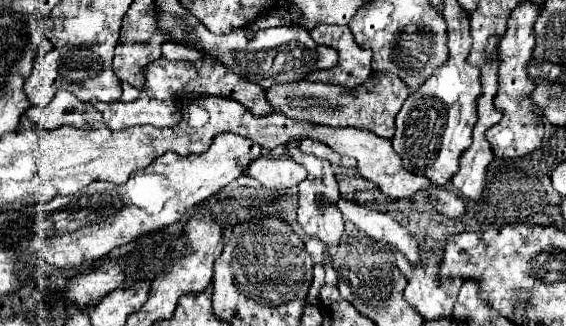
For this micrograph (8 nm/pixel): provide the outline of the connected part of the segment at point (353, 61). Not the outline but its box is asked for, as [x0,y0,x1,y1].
[303,24,371,90]

